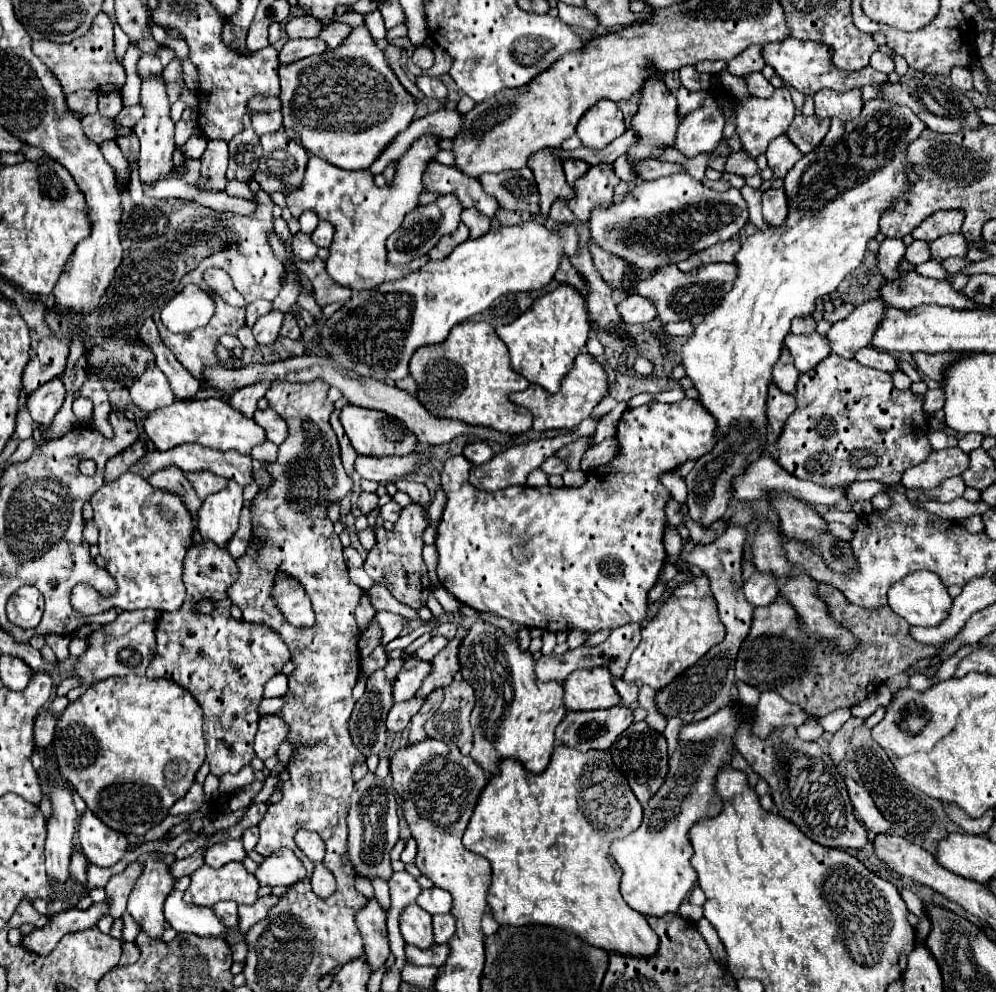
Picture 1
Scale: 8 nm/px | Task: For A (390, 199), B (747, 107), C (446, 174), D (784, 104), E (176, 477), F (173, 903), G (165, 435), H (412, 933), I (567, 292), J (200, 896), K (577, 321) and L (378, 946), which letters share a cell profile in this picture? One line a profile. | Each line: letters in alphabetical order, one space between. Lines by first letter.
A
B D
C
E
F
G
H
I K
J
L

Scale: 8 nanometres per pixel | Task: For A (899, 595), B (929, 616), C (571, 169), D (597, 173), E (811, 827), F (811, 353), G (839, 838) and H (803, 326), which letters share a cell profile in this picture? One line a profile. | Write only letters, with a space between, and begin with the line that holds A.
A B
C
D
E G
F
H

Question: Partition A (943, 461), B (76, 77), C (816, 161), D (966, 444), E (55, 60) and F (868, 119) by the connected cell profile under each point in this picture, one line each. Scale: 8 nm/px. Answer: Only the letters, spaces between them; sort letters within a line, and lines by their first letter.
A
B E
C F
D

